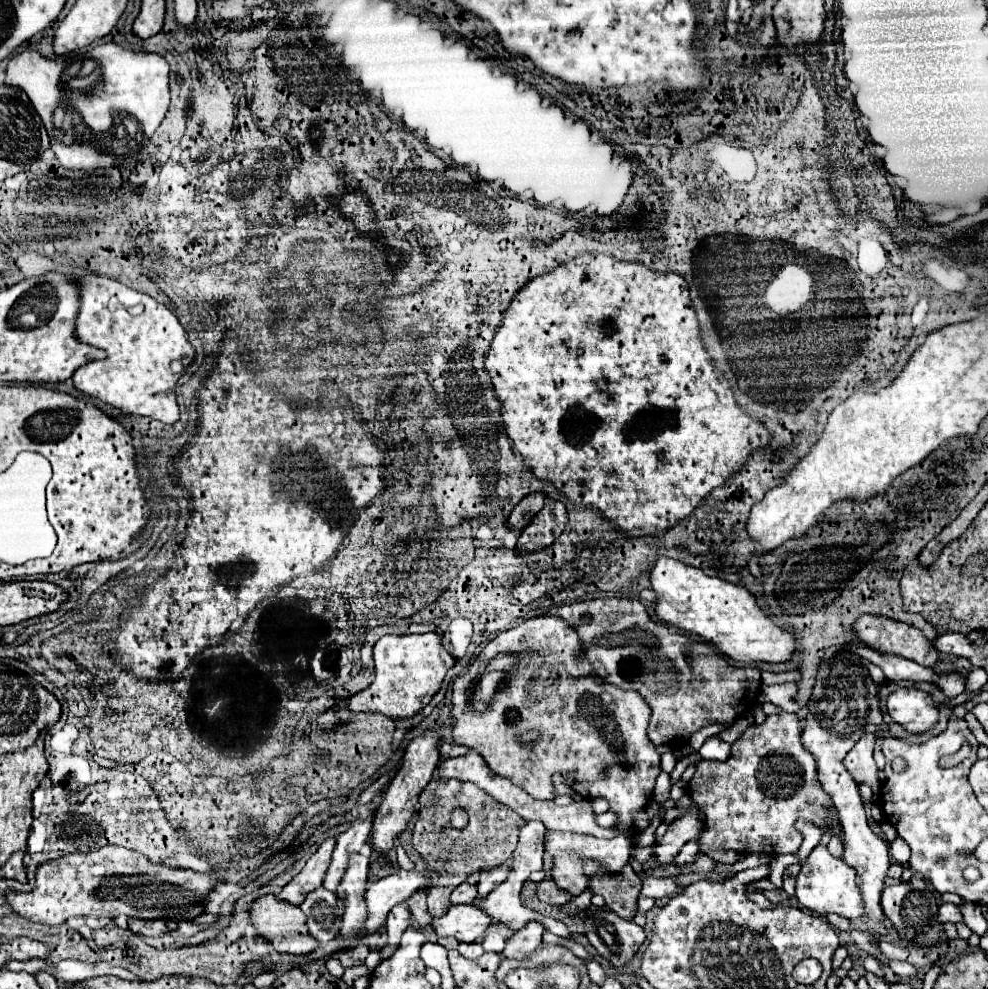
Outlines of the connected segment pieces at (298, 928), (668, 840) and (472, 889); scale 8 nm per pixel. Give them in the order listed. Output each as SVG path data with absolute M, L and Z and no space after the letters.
M267 893L257 897L253 903L249 903L249 919L255 927L255 931L279 953L291 953L291 955L307 955L317 947L317 941L311 939L307 925L305 925L305 915L299 907L291 905L291 903L281 903L281 899L277 899L275 895Z
M689 807L681 817L677 817L667 827L667 833L663 835L663 839L655 843L653 855L657 857L657 861L661 865L663 863L671 863L673 857L681 851L681 847L687 841L699 837L701 829L703 829L703 819L699 817L699 809L697 807Z
M461 883L459 887L453 889L451 893L451 903L471 903L473 897L477 895L477 887L471 885L471 883Z

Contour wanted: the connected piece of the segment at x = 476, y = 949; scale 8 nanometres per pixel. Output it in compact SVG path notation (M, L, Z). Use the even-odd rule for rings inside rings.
M460 943L457 950L468 959L477 959L483 955L483 947L479 943Z

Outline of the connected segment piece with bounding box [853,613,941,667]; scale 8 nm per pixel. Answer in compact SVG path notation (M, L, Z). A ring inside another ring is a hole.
M863 613L853 623L855 635L883 655L901 655L923 667L933 667L941 655L921 631L895 619Z

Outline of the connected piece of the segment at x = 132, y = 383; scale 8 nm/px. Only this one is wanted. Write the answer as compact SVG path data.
M71 273L71 277L79 287L75 335L81 343L99 347L107 353L107 359L91 361L77 369L73 375L75 389L87 397L99 397L99 401L113 405L123 413L175 423L179 419L175 383L195 357L179 319L165 305L125 287L117 279L95 273Z

